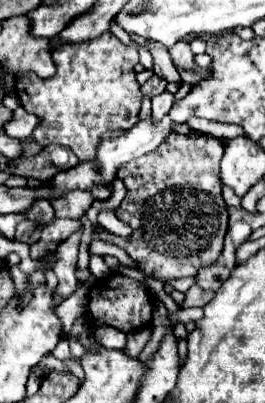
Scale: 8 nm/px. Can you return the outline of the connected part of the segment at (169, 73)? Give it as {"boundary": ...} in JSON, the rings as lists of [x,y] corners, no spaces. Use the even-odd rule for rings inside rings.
{"boundary":[[[131,34],[131,38],[137,42],[137,44],[141,44],[143,48],[147,48],[149,52],[151,52],[151,56],[153,56],[153,72],[157,74],[157,76],[161,76],[161,78],[165,78],[165,80],[169,80],[169,82],[181,82],[181,76],[179,76],[179,72],[175,70],[175,66],[173,66],[173,60],[171,60],[171,56],[169,56],[169,52],[167,52],[167,48],[161,48],[161,44],[157,44],[157,42],[149,42],[149,40],[145,40],[145,38],[139,38],[137,34]]]}

